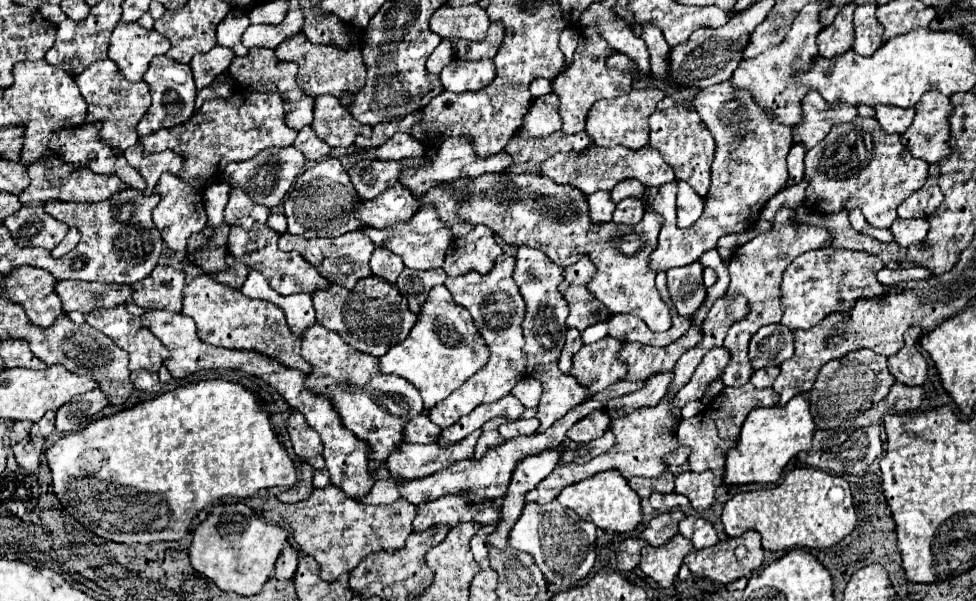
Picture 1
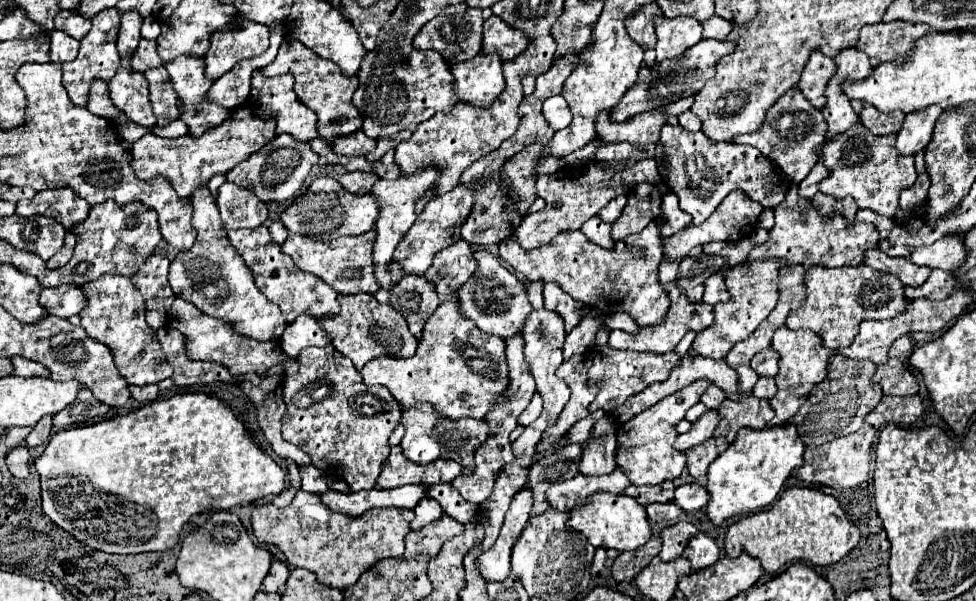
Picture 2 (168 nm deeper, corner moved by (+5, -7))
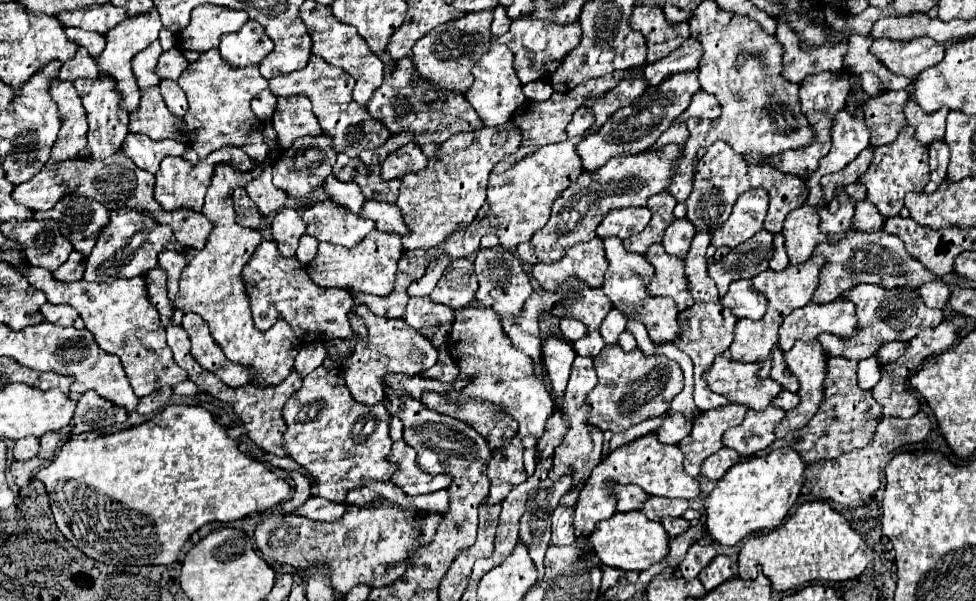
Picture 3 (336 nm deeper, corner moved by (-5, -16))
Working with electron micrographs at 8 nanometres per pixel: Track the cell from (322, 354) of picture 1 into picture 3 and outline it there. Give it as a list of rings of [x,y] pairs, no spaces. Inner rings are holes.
[[[319,366],[317,370],[313,370],[303,378],[303,386],[289,398],[289,402],[283,408],[283,420],[287,424],[287,430],[283,434],[285,452],[289,454],[289,458],[293,458],[299,466],[303,466],[309,472],[313,480],[313,488],[311,488],[313,496],[323,496],[325,500],[333,500],[339,504],[345,502],[349,490],[359,488],[365,480],[385,482],[397,470],[397,464],[387,460],[387,454],[391,450],[391,438],[389,438],[391,414],[387,412],[383,402],[369,408],[365,404],[355,402],[351,392],[343,386],[341,372],[343,372],[341,368],[327,370]]]

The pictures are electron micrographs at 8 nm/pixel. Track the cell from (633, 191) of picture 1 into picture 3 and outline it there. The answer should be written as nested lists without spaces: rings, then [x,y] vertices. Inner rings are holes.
[[[621,208],[611,210],[597,228],[597,238],[611,238],[617,236],[621,240],[639,234],[647,228],[651,220],[649,208]]]

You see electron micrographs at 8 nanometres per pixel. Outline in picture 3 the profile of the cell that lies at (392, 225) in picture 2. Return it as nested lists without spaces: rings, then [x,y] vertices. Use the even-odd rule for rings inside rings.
[[[365,200],[365,206],[361,206],[359,214],[361,216],[371,216],[371,220],[375,222],[375,228],[381,230],[381,232],[399,232],[401,236],[405,232],[409,232],[397,204]]]

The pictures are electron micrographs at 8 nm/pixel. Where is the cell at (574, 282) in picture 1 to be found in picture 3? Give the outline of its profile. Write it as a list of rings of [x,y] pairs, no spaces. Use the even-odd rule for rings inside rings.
[[[563,318],[561,320],[561,334],[567,338],[567,340],[571,340],[571,342],[575,342],[575,340],[579,340],[579,338],[583,338],[585,336],[585,326],[583,326],[583,322],[579,322],[579,320],[573,320],[573,318]]]

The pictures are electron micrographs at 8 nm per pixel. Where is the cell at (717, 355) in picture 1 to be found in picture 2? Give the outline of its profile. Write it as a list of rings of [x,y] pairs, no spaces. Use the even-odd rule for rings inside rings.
[[[699,379],[699,383],[691,383],[683,387],[683,391],[677,391],[675,395],[669,395],[667,399],[659,401],[655,407],[649,407],[647,411],[639,413],[635,419],[625,423],[617,433],[617,447],[619,447],[619,467],[623,467],[631,479],[633,485],[657,485],[665,479],[677,479],[685,467],[685,453],[675,451],[673,443],[677,439],[675,425],[685,417],[687,409],[699,403],[699,395],[707,391],[707,387],[713,383],[707,383],[707,379]]]

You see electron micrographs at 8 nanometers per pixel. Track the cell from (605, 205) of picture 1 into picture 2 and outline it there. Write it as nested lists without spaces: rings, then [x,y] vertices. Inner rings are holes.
[[[599,215],[587,219],[581,227],[581,233],[585,233],[585,237],[601,247],[613,247],[613,237],[611,237],[611,225],[609,223],[603,223],[599,219]]]

